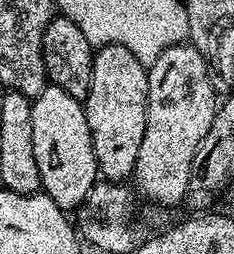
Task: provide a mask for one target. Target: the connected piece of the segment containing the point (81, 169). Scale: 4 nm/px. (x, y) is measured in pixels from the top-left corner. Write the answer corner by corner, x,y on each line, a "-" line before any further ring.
46,84
43,92
32,98
31,104
31,143
35,143
35,163
39,163
41,188
59,208
80,210
99,181
95,147
91,143
91,127
87,127
84,104
67,95
63,87
51,84

